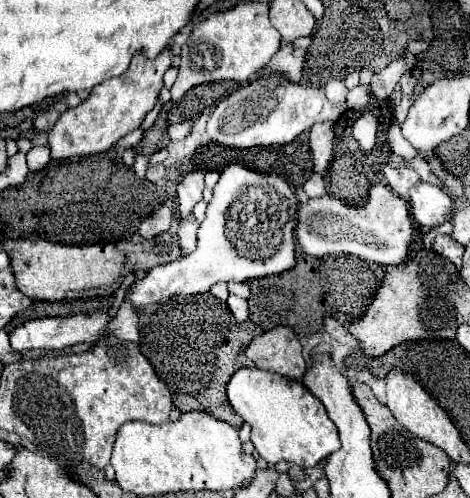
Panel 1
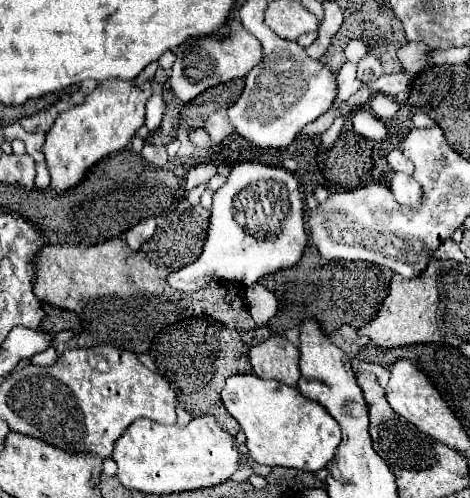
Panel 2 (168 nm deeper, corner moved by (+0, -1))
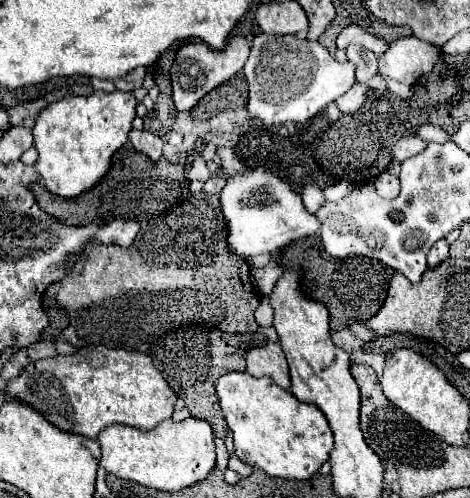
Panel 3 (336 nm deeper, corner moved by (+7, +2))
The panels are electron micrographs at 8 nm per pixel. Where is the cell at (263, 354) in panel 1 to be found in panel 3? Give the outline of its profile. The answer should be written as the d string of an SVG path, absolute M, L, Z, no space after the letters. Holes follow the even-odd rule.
M269 342L265 346L251 348L247 352L247 372L253 376L269 376L285 390L289 390L291 386L287 360L279 342Z

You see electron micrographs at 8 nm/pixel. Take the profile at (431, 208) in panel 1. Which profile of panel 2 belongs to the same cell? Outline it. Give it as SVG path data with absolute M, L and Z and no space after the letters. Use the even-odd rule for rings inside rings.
M394 173L392 177L392 185L390 185L396 201L400 205L406 207L420 207L420 199L422 199L422 191L420 191L420 183L416 183L414 177L402 175L402 173Z

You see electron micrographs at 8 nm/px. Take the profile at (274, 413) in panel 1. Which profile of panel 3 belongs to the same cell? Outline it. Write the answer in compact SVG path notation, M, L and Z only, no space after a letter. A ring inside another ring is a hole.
M229 372L217 382L221 410L233 432L235 456L265 474L281 480L309 480L329 460L333 432L325 414L299 402L291 392L279 388L269 378L255 378L247 372Z

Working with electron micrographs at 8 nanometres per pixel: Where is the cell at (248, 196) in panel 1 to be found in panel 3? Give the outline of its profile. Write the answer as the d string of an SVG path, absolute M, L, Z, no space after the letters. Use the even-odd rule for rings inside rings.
M253 168L253 172L227 180L227 186L221 192L221 206L225 218L229 220L229 252L235 252L245 260L255 254L285 248L293 240L313 236L321 226L317 216L307 212L301 196L269 168Z

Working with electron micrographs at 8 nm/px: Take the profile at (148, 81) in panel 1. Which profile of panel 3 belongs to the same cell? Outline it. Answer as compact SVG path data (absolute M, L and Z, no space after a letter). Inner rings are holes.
M115 90L115 92L95 92L91 96L67 96L41 110L33 126L35 148L39 152L35 170L41 174L47 190L61 198L75 198L93 188L109 172L113 154L125 146L127 132L131 130L131 122L137 116L135 106L137 100L133 98L131 92Z

